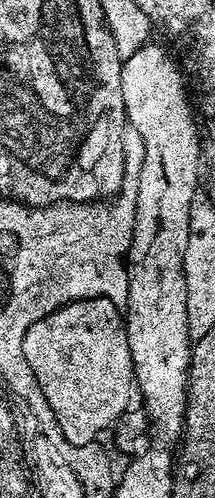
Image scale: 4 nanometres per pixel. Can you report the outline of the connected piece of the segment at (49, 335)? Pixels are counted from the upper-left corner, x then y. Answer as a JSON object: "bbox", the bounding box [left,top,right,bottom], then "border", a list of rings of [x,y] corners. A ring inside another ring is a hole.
{"bbox":[23,297,135,447],"border":[[[87,297],[83,301],[72,301],[69,305],[63,306],[61,309],[55,310],[55,312],[52,313],[49,317],[44,317],[43,319],[39,319],[35,323],[31,323],[31,327],[27,331],[27,335],[23,335],[23,357],[25,359],[25,366],[29,368],[30,371],[35,375],[35,379],[37,380],[37,385],[41,389],[41,397],[43,398],[48,412],[51,414],[53,412],[53,417],[55,420],[57,420],[56,428],[59,430],[59,432],[62,433],[65,437],[65,441],[67,443],[71,443],[72,445],[80,445],[82,447],[89,447],[94,444],[93,441],[96,439],[97,436],[100,435],[101,432],[112,430],[113,426],[115,425],[116,421],[119,419],[121,415],[123,415],[125,409],[130,408],[131,402],[133,400],[132,397],[135,397],[135,378],[133,376],[133,360],[131,359],[131,351],[129,350],[129,344],[127,343],[127,335],[125,334],[125,318],[123,316],[122,310],[119,310],[115,307],[115,303],[111,303],[111,299],[107,299],[106,297]]]}

